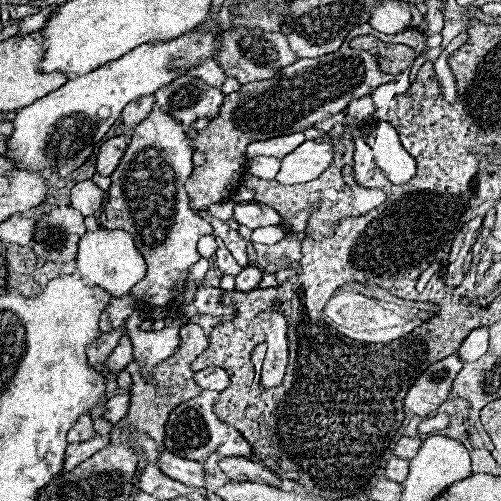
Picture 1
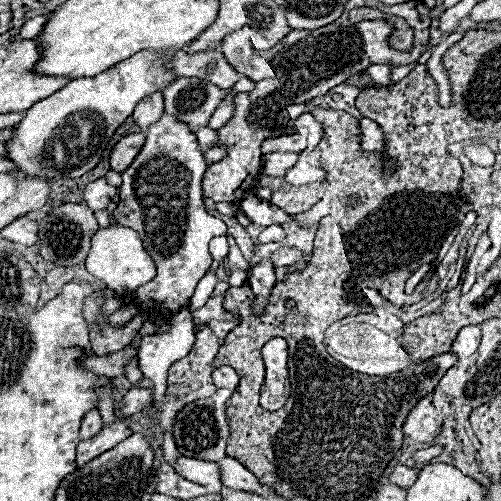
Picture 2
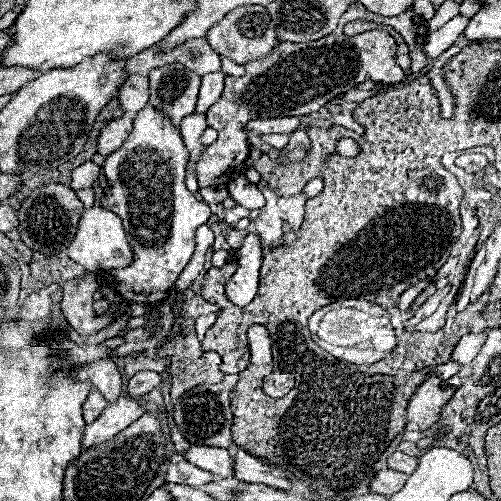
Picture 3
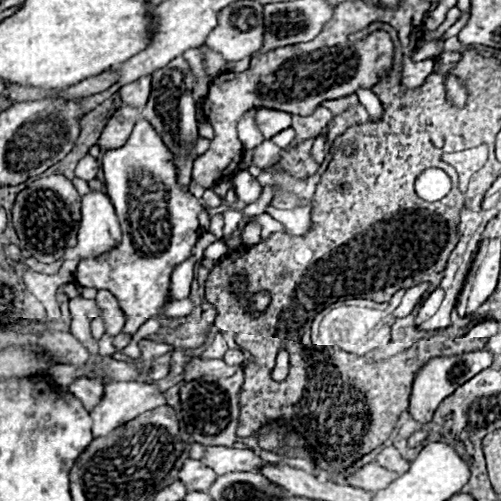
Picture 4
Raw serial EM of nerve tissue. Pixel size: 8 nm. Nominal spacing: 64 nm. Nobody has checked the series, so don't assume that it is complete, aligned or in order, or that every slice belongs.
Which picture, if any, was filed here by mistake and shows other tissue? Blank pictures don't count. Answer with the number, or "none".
none

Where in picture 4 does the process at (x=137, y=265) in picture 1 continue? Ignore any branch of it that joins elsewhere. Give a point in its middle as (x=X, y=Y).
(x=99, y=231)

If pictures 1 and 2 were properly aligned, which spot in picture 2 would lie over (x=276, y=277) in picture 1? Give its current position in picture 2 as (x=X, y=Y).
(x=287, y=277)

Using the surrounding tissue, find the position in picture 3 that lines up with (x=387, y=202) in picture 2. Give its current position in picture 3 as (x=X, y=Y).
(x=383, y=215)

